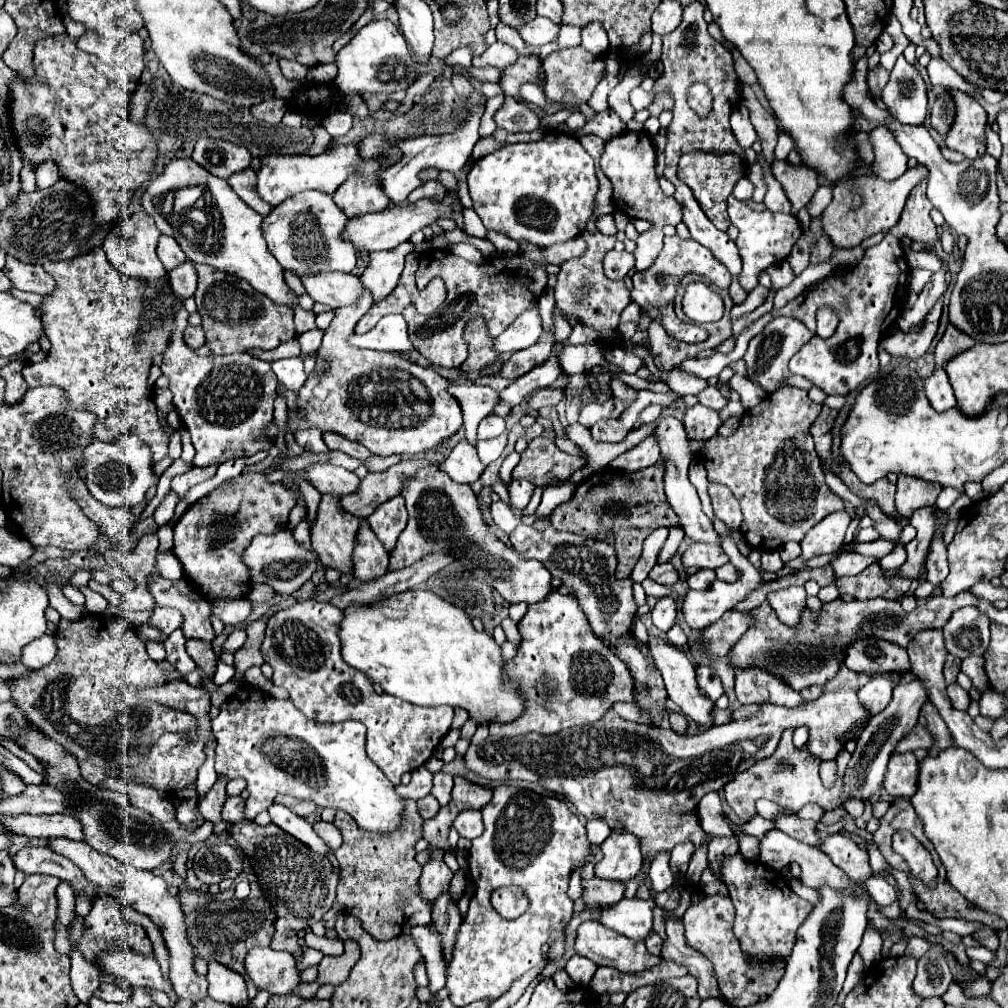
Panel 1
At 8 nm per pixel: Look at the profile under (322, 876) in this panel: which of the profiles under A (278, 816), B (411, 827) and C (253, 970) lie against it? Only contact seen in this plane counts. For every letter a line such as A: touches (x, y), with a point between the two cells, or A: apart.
A: touches (298, 839)
B: touches (337, 886)
C: touches (284, 951)

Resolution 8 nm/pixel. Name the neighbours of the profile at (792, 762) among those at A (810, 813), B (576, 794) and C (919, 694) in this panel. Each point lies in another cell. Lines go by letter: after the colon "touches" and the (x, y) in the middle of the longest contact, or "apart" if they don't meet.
A: touches (814, 803)
B: touches (760, 759)
C: touches (841, 786)

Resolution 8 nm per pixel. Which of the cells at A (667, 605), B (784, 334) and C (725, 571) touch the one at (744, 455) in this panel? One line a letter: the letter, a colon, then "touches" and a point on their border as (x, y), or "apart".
A: apart
B: touches (796, 387)
C: apart

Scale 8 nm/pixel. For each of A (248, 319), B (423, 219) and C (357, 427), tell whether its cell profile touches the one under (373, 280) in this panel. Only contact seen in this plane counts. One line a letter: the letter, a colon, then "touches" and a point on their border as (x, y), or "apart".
A: apart
B: touches (388, 249)
C: touches (370, 291)

